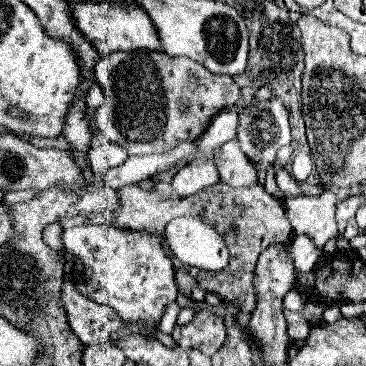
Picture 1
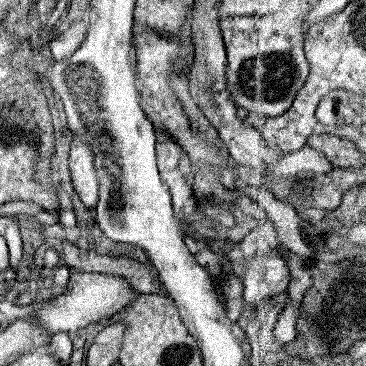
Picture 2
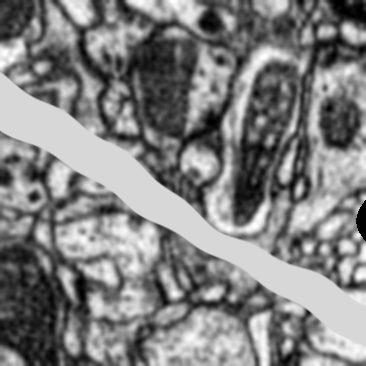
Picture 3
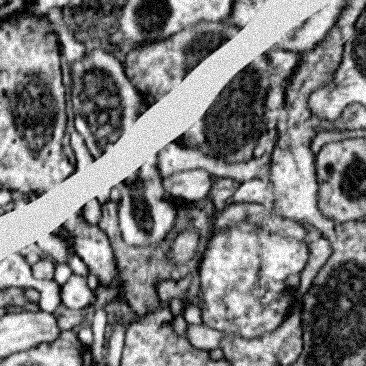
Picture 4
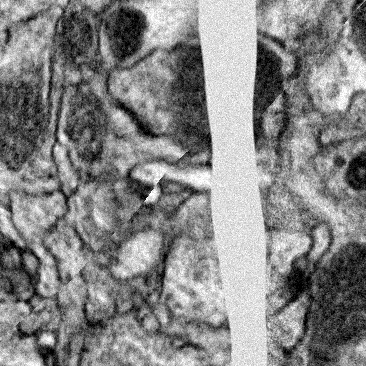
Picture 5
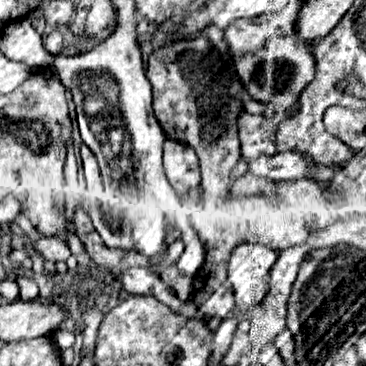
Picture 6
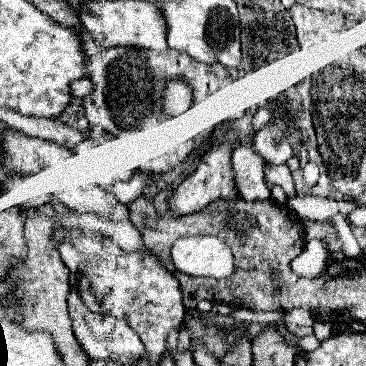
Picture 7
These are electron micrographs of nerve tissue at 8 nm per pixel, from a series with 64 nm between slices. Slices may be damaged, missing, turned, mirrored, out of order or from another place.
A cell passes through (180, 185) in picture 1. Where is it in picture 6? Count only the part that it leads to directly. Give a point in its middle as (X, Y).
(180, 166)

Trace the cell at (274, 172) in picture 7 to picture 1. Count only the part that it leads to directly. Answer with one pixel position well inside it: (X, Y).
(283, 180)

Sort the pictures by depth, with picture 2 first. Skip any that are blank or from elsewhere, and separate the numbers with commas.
2, 6, 3, 4, 5, 1, 7

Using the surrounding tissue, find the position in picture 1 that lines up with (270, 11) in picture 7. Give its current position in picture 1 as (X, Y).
(276, 22)

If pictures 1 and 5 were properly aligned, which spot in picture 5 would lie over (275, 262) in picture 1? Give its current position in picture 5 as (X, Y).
(75, 257)

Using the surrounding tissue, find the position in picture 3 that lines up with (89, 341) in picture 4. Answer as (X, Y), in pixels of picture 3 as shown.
(287, 348)

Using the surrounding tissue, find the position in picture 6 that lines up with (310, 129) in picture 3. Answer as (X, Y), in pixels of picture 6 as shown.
(70, 143)

